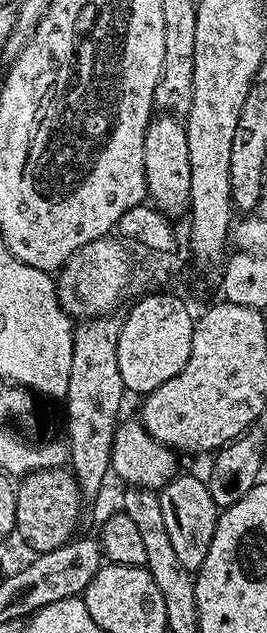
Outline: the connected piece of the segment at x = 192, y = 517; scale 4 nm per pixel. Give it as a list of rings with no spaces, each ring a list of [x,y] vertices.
[[[186,471],[168,482],[159,493],[160,512],[164,515],[164,527],[168,531],[168,540],[176,550],[180,563],[189,573],[197,574],[198,568],[208,559],[208,547],[212,543],[212,535],[218,526],[220,511],[216,503],[212,503],[212,495],[208,491],[205,480],[201,476],[193,477]]]

